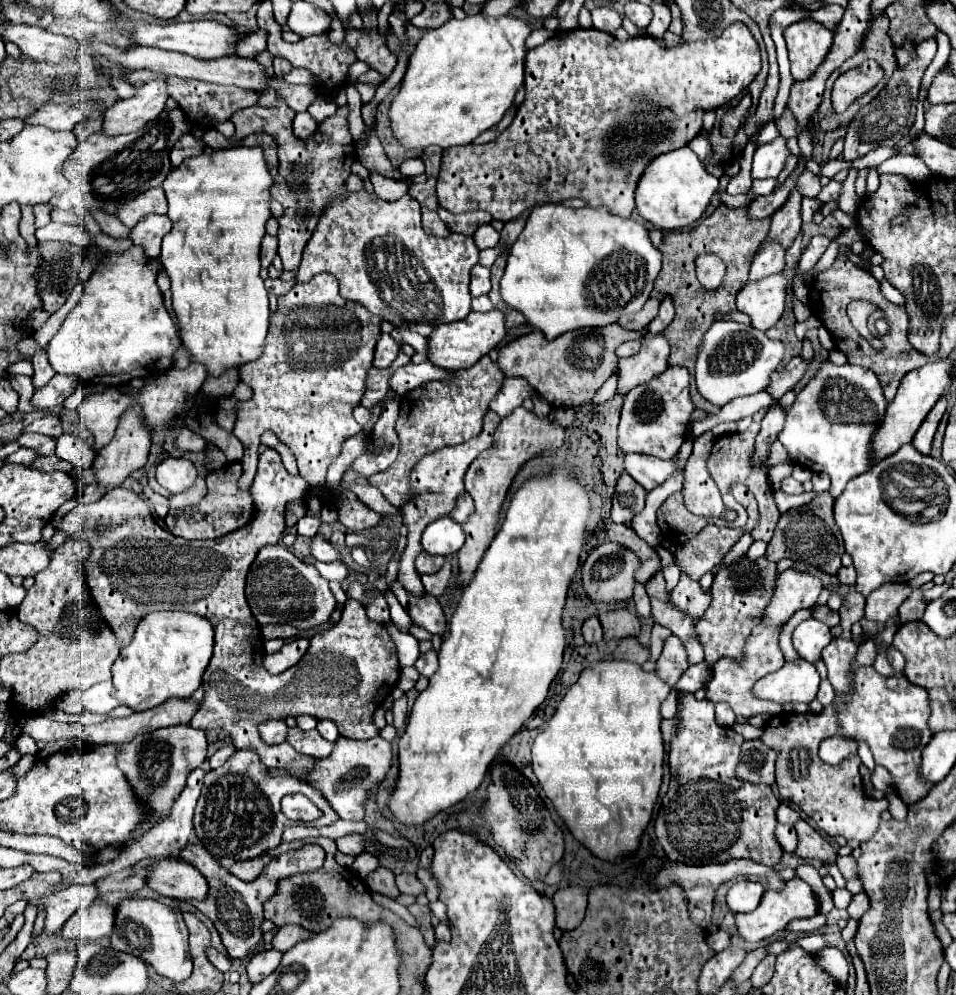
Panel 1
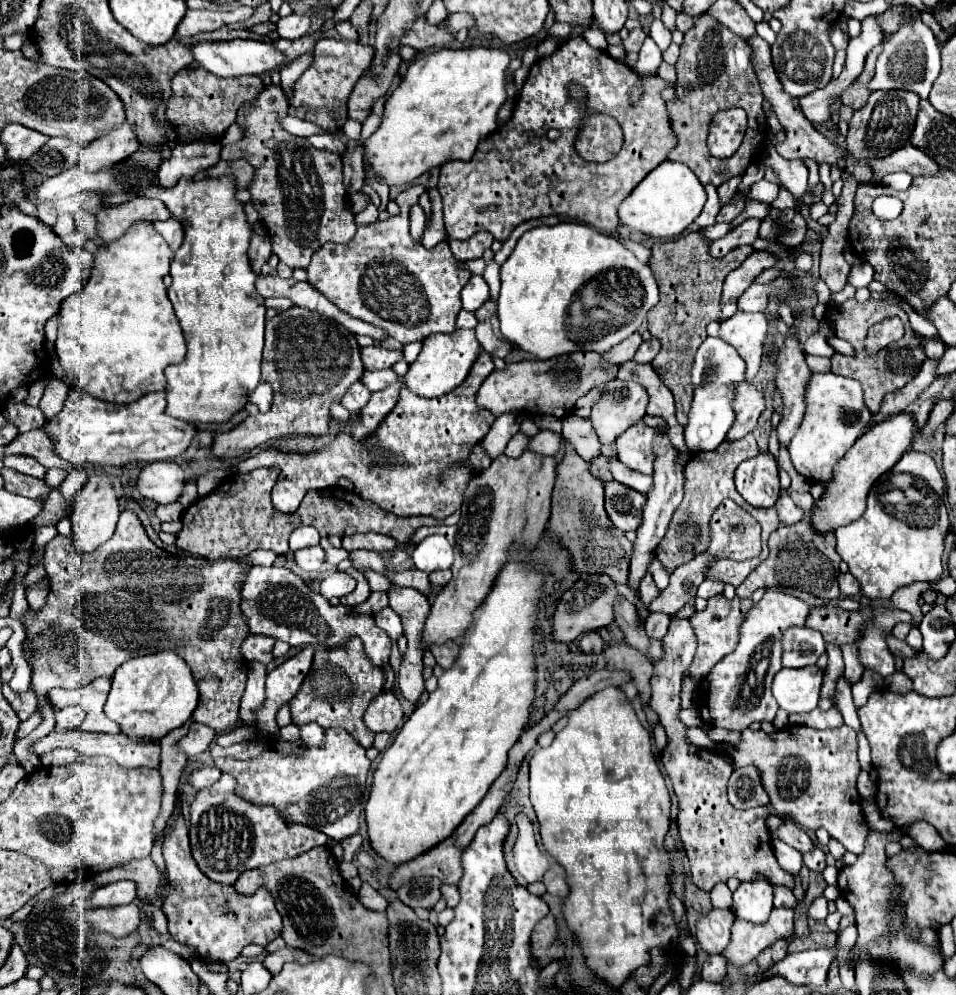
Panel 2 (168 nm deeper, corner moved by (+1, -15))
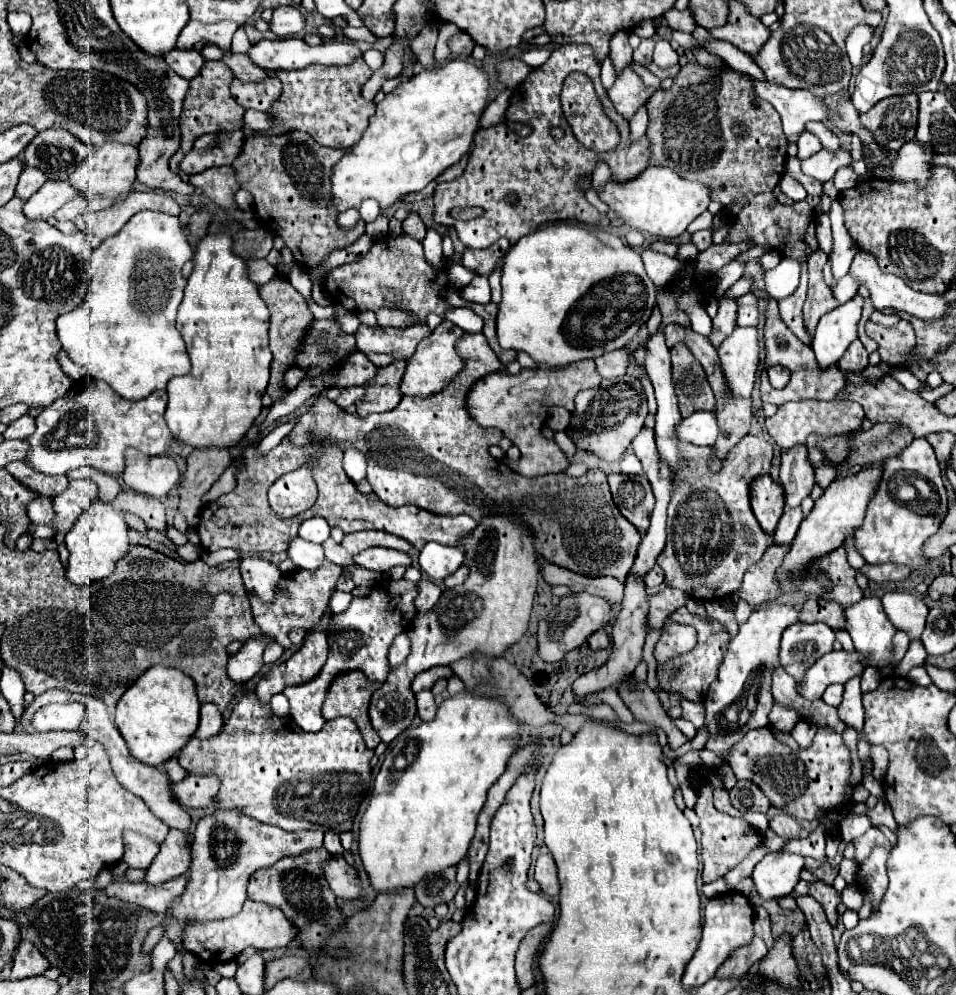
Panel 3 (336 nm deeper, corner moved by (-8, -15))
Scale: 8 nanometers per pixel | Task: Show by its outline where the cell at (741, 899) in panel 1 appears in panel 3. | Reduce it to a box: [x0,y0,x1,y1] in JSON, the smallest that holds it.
[753,852,805,900]

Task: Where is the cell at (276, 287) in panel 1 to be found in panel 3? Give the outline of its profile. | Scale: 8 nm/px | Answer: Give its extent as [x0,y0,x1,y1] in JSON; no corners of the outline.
[247,260,275,286]

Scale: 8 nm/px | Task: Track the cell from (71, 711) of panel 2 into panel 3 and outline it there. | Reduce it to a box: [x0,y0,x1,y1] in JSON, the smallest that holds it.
[31,702,83,732]

